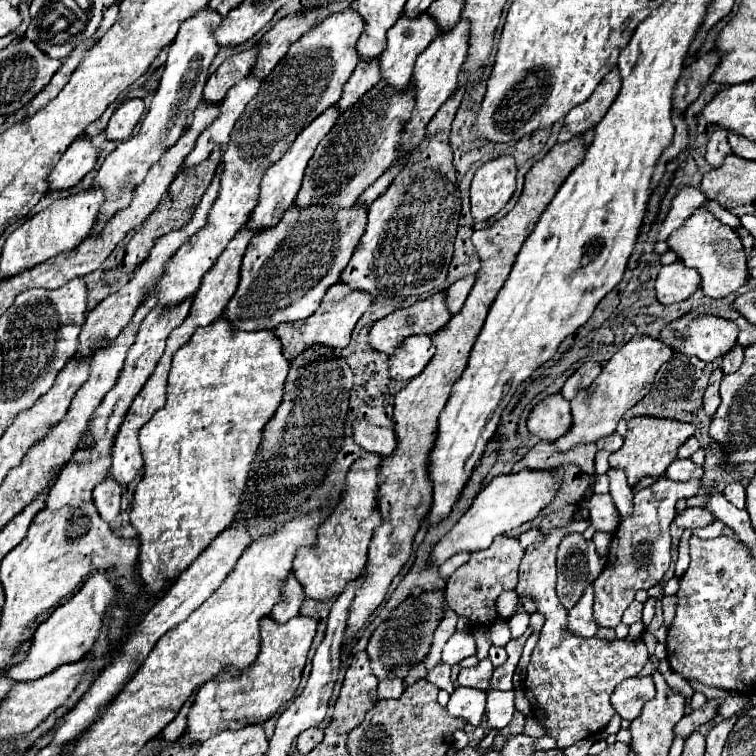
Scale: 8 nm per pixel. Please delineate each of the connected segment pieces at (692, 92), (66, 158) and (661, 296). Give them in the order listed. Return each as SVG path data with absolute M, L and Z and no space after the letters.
M711 50L705 56L697 58L691 66L683 68L681 78L679 78L675 92L673 92L673 108L677 112L685 112L687 106L697 100L701 90L709 84L709 78L715 72L721 58L723 58L721 52Z
M79 136L61 156L57 166L51 170L47 180L49 192L73 188L87 172L93 170L97 158L99 158L99 148L95 148L89 138Z
M683 262L663 266L657 276L657 300L661 304L675 304L687 300L701 284L699 272L687 268Z

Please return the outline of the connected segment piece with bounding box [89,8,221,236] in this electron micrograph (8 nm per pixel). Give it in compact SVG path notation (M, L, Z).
M203 8L201 12L197 12L197 16L183 22L183 26L175 38L175 44L169 46L169 58L167 58L167 64L163 70L159 90L153 96L153 102L149 106L145 120L141 122L137 136L131 136L129 140L121 142L117 146L117 150L113 150L105 158L105 162L101 164L101 168L93 180L91 188L103 190L105 202L97 212L95 224L89 232L91 236L99 236L103 232L103 226L107 224L107 218L111 218L115 212L119 212L131 204L133 190L145 180L151 164L155 164L163 156L163 152L167 152L167 148L177 144L179 136L183 136L183 132L191 126L191 116L203 98L203 86L209 78L207 70L209 70L215 54L219 52L219 46L215 44L215 30L217 30L219 22L221 22L221 16L215 16L215 12L211 12L209 8Z

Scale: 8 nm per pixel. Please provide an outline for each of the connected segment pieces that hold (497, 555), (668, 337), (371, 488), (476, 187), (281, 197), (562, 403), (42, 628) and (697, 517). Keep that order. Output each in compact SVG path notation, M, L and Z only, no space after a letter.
M497 536L493 544L485 550L473 552L471 560L463 564L453 576L447 580L447 606L457 612L457 616L469 618L473 628L489 626L497 618L495 600L501 592L513 590L519 578L519 564L523 558L525 548L519 544L517 538Z
M689 312L683 318L667 324L661 332L661 340L667 346L671 346L675 352L691 354L705 362L725 356L725 352L729 352L737 344L737 336L739 336L739 328L733 320L725 320L725 318L717 318L717 316L697 316L695 312Z
M367 454L353 462L347 474L347 494L335 506L333 514L325 520L317 534L317 546L301 548L293 562L293 574L305 590L307 598L327 600L337 598L351 580L357 580L367 564L367 548L375 526L381 524L377 510L377 482L379 482L379 456Z
M499 156L483 164L471 182L471 214L475 220L495 216L515 192L517 166L513 156Z
M329 108L327 112L323 112L321 116L317 116L297 138L295 138L295 144L291 144L291 148L285 152L285 156L275 162L271 168L267 168L265 176L263 176L263 182L261 182L261 194L259 194L259 204L257 208L253 210L251 214L251 220L247 222L249 224L249 230L255 230L255 234L271 228L273 224L277 224L283 216L283 212L295 202L295 196L301 188L301 180L303 180L303 172L305 172L305 166L307 162L311 160L317 144L321 142L321 138L333 128L335 120L339 118L339 112L335 108Z
M553 394L541 400L527 420L529 432L545 440L557 440L557 436L569 432L569 426L571 426L571 408L561 394Z
M97 572L97 574L89 576L87 582L81 586L81 590L73 598L69 598L61 606L57 606L53 610L53 614L35 628L27 656L21 662L7 668L7 672L5 672L7 678L11 678L15 682L39 680L63 664L73 664L75 660L81 660L95 644L97 634L103 626L103 616L115 596L115 592L117 592L117 586L111 582L111 576L107 576L107 572Z
M687 508L685 512L677 514L675 524L681 528L705 528L709 524L713 524L715 518L711 518L711 512L707 512L705 508Z

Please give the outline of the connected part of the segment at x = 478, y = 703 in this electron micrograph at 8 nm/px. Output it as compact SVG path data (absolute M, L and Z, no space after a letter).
M459 686L455 694L451 696L447 710L451 716L465 720L471 726L479 726L485 714L487 704L487 692L475 690L475 688L463 688Z

